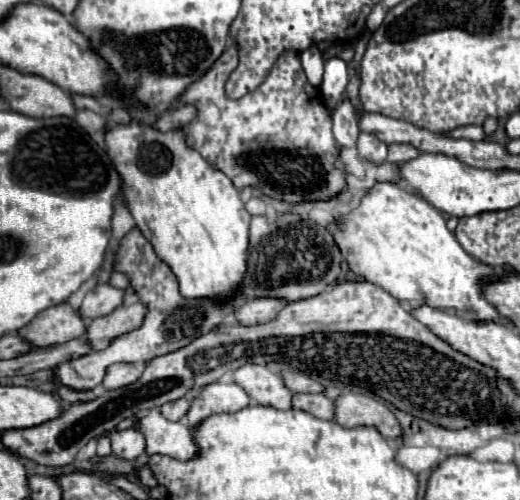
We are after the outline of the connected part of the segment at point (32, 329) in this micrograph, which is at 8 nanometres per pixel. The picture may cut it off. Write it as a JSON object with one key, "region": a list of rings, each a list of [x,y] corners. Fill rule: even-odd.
{"region":[[[61,303],[37,315],[29,325],[19,329],[19,335],[35,347],[51,347],[83,337],[87,331],[85,319],[69,303]]]}

